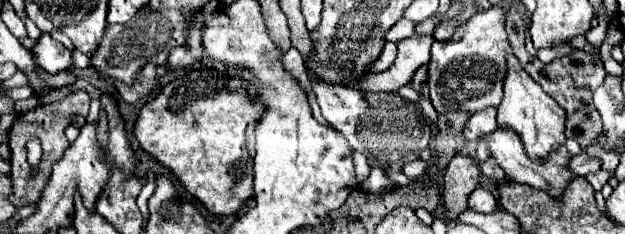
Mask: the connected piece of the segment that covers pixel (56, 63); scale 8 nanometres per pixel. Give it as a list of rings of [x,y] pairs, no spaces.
[[[49,33],[41,35],[41,39],[31,47],[31,51],[39,67],[43,67],[51,75],[71,67],[71,51],[65,49],[59,41],[55,41]]]

